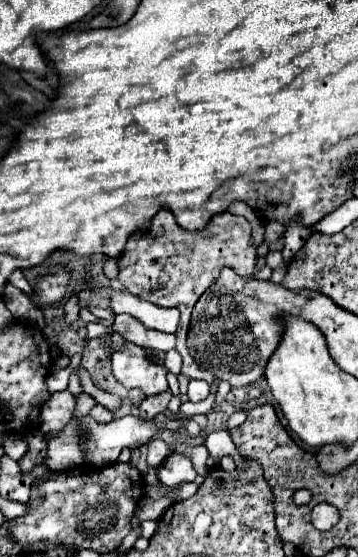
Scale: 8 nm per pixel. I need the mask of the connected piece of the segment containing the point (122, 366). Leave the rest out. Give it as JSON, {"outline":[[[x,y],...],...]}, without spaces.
{"outline":[[[126,343],[120,351],[114,351],[112,353],[112,373],[114,377],[126,387],[126,389],[132,389],[132,387],[138,387],[142,389],[146,395],[158,395],[162,391],[168,389],[168,383],[166,383],[166,367],[162,365],[156,365],[152,361],[146,359],[142,347],[134,345],[134,343]]]}

